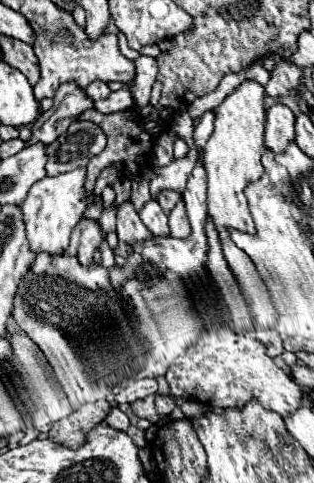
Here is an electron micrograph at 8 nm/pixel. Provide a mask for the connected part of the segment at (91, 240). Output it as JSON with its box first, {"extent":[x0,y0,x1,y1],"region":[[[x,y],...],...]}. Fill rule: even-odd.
{"extent":[67,218,103,262],"region":[[[81,218],[77,222],[77,226],[73,228],[67,254],[77,254],[77,258],[81,258],[81,262],[91,262],[101,240],[103,240],[103,230],[101,230],[99,220]]]}

